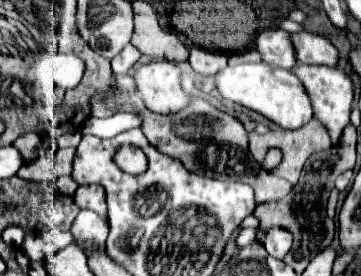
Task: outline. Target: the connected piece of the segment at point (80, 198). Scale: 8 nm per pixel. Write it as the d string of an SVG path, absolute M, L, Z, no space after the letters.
M89 184L89 186L79 186L73 202L79 208L87 208L93 210L95 214L99 214L105 222L107 222L107 208L105 208L105 188L101 188L99 184Z

